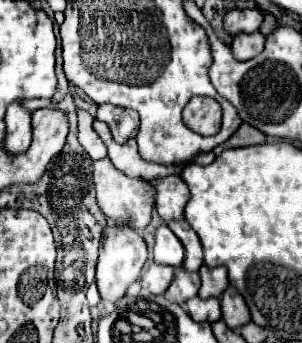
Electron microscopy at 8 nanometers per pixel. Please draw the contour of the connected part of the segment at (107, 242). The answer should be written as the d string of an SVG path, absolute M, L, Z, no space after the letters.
M115 225L115 227L107 227L103 233L103 241L101 241L101 249L99 249L99 263L97 263L97 285L99 285L99 293L103 301L119 301L127 287L139 279L141 269L147 261L147 245L145 239L123 225Z

